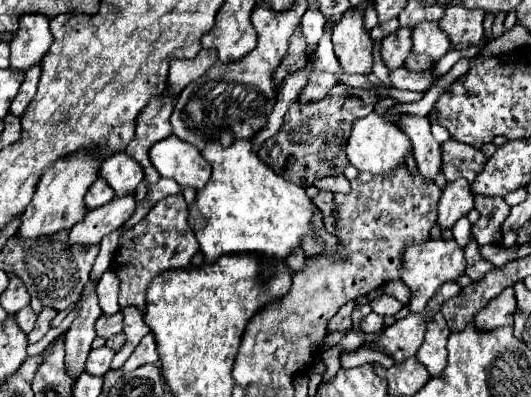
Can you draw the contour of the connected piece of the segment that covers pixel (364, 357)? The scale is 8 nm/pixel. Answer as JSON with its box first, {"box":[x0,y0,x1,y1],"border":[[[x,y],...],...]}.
{"box":[340,347,394,369],"border":[[[360,347],[356,351],[346,352],[340,358],[341,366],[345,369],[361,366],[366,363],[378,363],[384,368],[390,368],[394,365],[394,361],[382,354],[371,349]]]}

